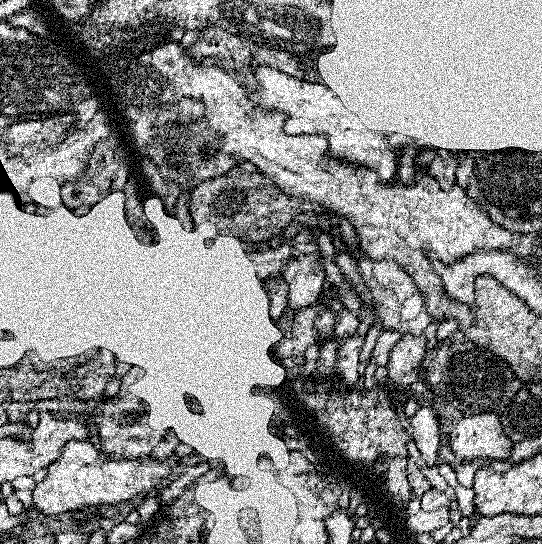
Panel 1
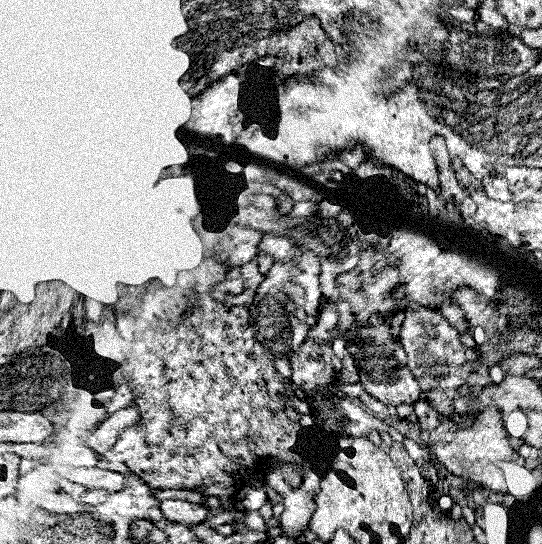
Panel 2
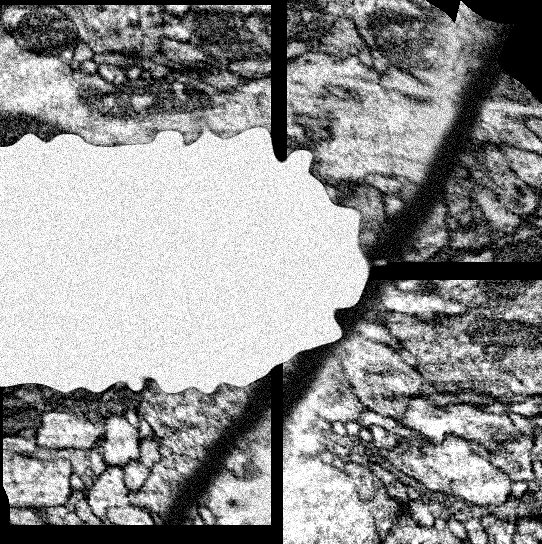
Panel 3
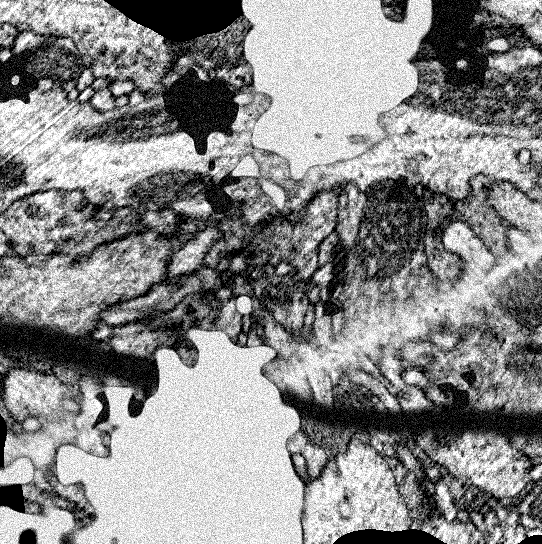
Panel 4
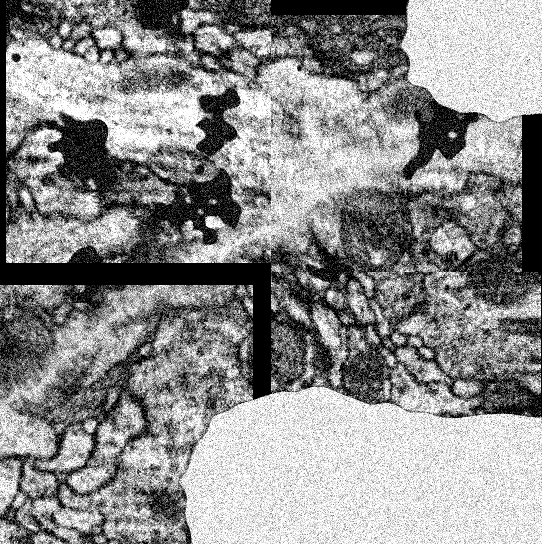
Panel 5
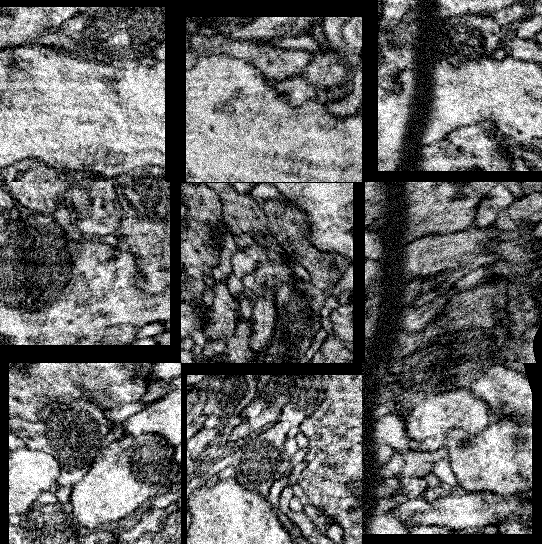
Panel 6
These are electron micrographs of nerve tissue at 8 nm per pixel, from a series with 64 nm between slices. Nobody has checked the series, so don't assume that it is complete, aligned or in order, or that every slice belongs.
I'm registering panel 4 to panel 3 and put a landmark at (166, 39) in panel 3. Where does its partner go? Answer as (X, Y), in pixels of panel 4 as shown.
(164, 60)

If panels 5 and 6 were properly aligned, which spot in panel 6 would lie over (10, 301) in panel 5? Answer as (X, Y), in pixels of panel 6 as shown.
(487, 278)

